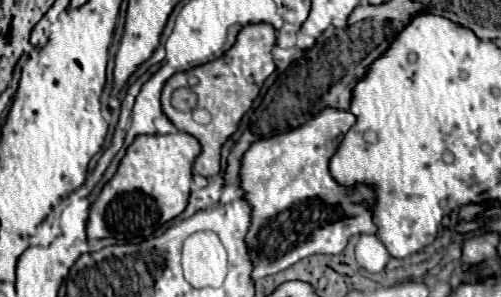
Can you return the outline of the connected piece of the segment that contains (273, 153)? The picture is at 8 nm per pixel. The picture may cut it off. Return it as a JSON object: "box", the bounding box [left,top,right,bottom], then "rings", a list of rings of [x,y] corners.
{"box":[239,108,377,280],"rings":[[[325,108],[307,124],[291,132],[253,142],[249,150],[243,154],[239,162],[239,182],[241,182],[243,198],[251,206],[251,226],[245,242],[251,264],[255,266],[255,270],[251,272],[253,280],[265,278],[269,274],[277,274],[311,254],[339,254],[347,246],[349,236],[377,232],[371,212],[375,202],[373,188],[361,184],[357,184],[355,188],[345,188],[333,180],[327,166],[339,142],[353,124],[355,124],[355,116],[351,112]]]}

